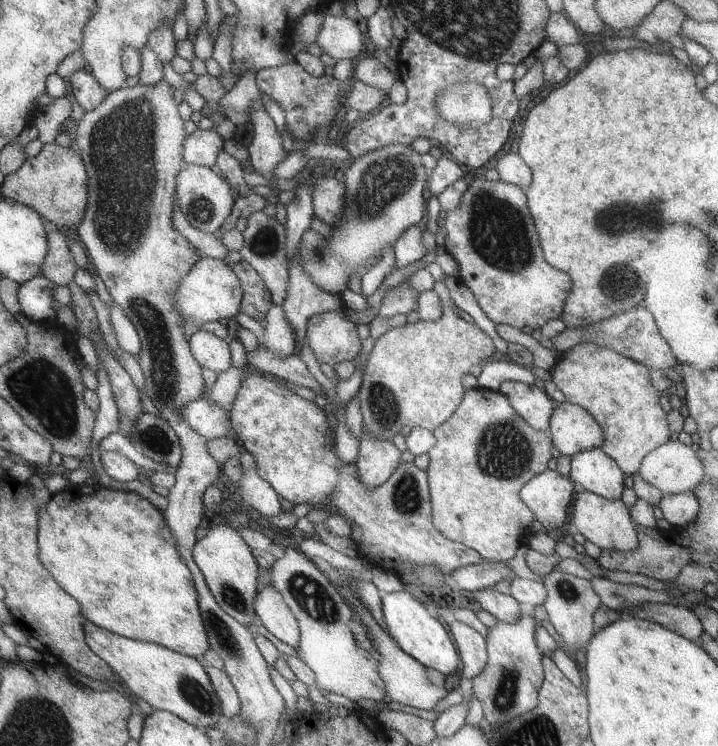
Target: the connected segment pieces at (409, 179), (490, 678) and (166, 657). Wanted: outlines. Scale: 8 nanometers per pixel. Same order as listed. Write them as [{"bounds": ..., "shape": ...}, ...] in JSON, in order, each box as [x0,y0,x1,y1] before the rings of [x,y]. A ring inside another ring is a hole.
[{"bounds":[299,144,430,295],"shape":[[[391,144],[382,146],[382,148],[373,150],[371,153],[364,154],[352,162],[350,168],[346,170],[346,179],[344,180],[344,208],[338,216],[336,226],[331,228],[330,236],[322,236],[308,227],[302,235],[299,244],[300,264],[304,272],[312,278],[312,282],[330,292],[333,295],[339,295],[345,290],[348,280],[352,274],[358,273],[362,276],[366,266],[372,266],[376,258],[381,258],[384,254],[384,248],[393,248],[396,240],[414,224],[418,224],[424,216],[424,200],[426,198],[424,189],[427,186],[427,180],[430,179],[430,171],[424,166],[421,160],[421,154],[412,145]]]},{"bounds":[472,614,544,728],"shape":[[[524,614],[516,624],[498,621],[490,628],[487,639],[487,666],[473,679],[472,696],[481,702],[483,722],[492,728],[506,724],[508,720],[526,714],[538,706],[538,690],[544,680],[544,668],[540,650],[536,644],[536,619]]]},{"bounds":[84,621,223,729],"shape":[[[85,621],[84,625],[88,646],[111,666],[123,688],[146,700],[154,710],[179,715],[200,729],[215,727],[220,722],[223,702],[196,658],[156,643],[120,636],[90,621]]]}]

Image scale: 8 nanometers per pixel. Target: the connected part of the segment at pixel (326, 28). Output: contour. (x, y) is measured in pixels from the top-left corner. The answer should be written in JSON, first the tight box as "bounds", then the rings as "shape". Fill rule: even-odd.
{"bounds":[316,14,364,61],"shape":[[[344,14],[341,16],[324,15],[322,28],[318,30],[316,44],[334,60],[356,61],[356,56],[364,48],[364,36],[356,22]]]}

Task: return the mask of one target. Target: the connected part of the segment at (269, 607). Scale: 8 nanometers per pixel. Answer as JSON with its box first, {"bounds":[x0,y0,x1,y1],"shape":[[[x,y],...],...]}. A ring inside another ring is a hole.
{"bounds":[255,583,300,649],"shape":[[[266,583],[266,586],[260,588],[255,607],[261,624],[284,644],[289,644],[296,649],[300,642],[297,618],[284,602],[282,594],[272,584]]]}

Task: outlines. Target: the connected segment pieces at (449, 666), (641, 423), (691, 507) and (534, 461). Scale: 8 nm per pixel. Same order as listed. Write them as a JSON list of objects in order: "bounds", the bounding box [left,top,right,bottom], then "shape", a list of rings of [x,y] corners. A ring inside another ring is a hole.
[{"bounds":[382,590,461,675],"shape":[[[401,590],[385,593],[382,596],[382,610],[391,637],[404,652],[413,656],[420,664],[435,668],[445,675],[458,668],[458,662],[461,662],[459,652],[456,652],[457,646],[454,646],[448,630],[436,618],[432,618],[428,610],[414,596],[410,596],[410,592]]]},{"bounds":[549,342,672,476],"shape":[[[582,342],[560,354],[549,372],[566,401],[583,406],[603,427],[606,437],[600,448],[619,463],[626,476],[638,473],[643,458],[670,440],[672,432],[666,422],[666,412],[660,408],[660,394],[650,382],[650,369],[643,363],[611,347]]]},{"bounds":[658,491,699,528],"shape":[[[693,491],[676,494],[663,494],[658,505],[673,528],[684,528],[696,522],[699,516],[699,499]]]},{"bounds":[426,386,553,562],"shape":[[[479,386],[467,390],[464,404],[433,433],[437,441],[427,452],[430,460],[426,470],[435,526],[452,542],[479,551],[485,561],[507,562],[514,558],[535,513],[518,492],[537,474],[548,470],[553,447],[550,433],[532,428],[512,406],[508,395]]]}]

